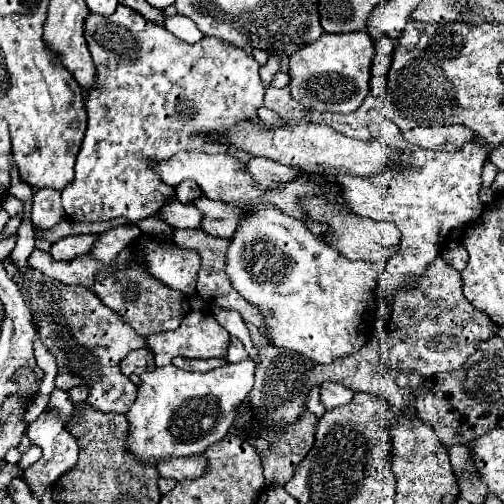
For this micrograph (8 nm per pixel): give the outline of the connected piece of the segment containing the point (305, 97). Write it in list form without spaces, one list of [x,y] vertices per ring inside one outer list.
[[[367,32],[323,34],[319,40],[307,44],[289,60],[291,94],[305,108],[325,112],[353,112],[369,94],[371,66],[375,44]]]

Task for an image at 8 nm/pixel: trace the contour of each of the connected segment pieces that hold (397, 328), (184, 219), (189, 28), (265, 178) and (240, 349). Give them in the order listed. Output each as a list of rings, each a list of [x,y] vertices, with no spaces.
[[[437,258],[429,264],[427,278],[419,278],[419,286],[413,292],[401,292],[397,300],[393,302],[393,314],[389,322],[389,330],[383,336],[383,360],[389,368],[401,368],[401,370],[415,370],[421,376],[433,376],[439,372],[451,372],[461,368],[467,358],[479,348],[481,342],[487,342],[489,338],[495,338],[497,330],[495,324],[489,320],[489,316],[483,316],[477,308],[471,306],[471,302],[463,294],[463,282],[461,274],[451,268],[443,258]]]
[[[173,200],[167,208],[163,208],[165,222],[171,228],[201,228],[203,214],[195,206],[183,206],[177,200]]]
[[[175,14],[175,16],[165,16],[165,28],[175,34],[179,40],[185,40],[185,42],[197,42],[203,38],[203,34],[199,32],[199,28],[195,26],[195,22],[183,14]]]
[[[253,158],[247,164],[247,170],[249,170],[251,178],[257,182],[259,190],[263,190],[263,188],[273,190],[275,186],[293,180],[301,172],[301,168],[297,168],[297,166],[285,166],[271,158]]]
[[[231,338],[231,346],[229,346],[229,354],[227,354],[227,360],[229,362],[239,362],[239,360],[243,360],[243,358],[247,358],[247,354],[245,354],[245,346],[243,346],[243,342],[239,340],[239,338]]]

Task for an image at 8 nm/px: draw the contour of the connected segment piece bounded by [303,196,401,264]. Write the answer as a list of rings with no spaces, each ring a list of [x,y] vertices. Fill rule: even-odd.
[[[321,196],[303,200],[303,208],[315,220],[327,222],[331,226],[331,232],[327,236],[327,244],[335,246],[349,260],[365,260],[365,262],[373,262],[373,264],[383,264],[383,262],[387,262],[389,258],[393,258],[399,252],[401,232],[391,222],[377,222],[377,220],[371,220],[371,218],[361,218],[361,216],[355,216],[355,214],[345,214],[345,212],[337,210],[337,206],[329,204]]]

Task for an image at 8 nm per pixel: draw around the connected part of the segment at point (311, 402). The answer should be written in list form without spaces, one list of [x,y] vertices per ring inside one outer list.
[[[311,388],[309,392],[309,398],[307,398],[307,410],[313,412],[315,416],[323,416],[325,414],[325,406],[319,398],[319,388]]]

